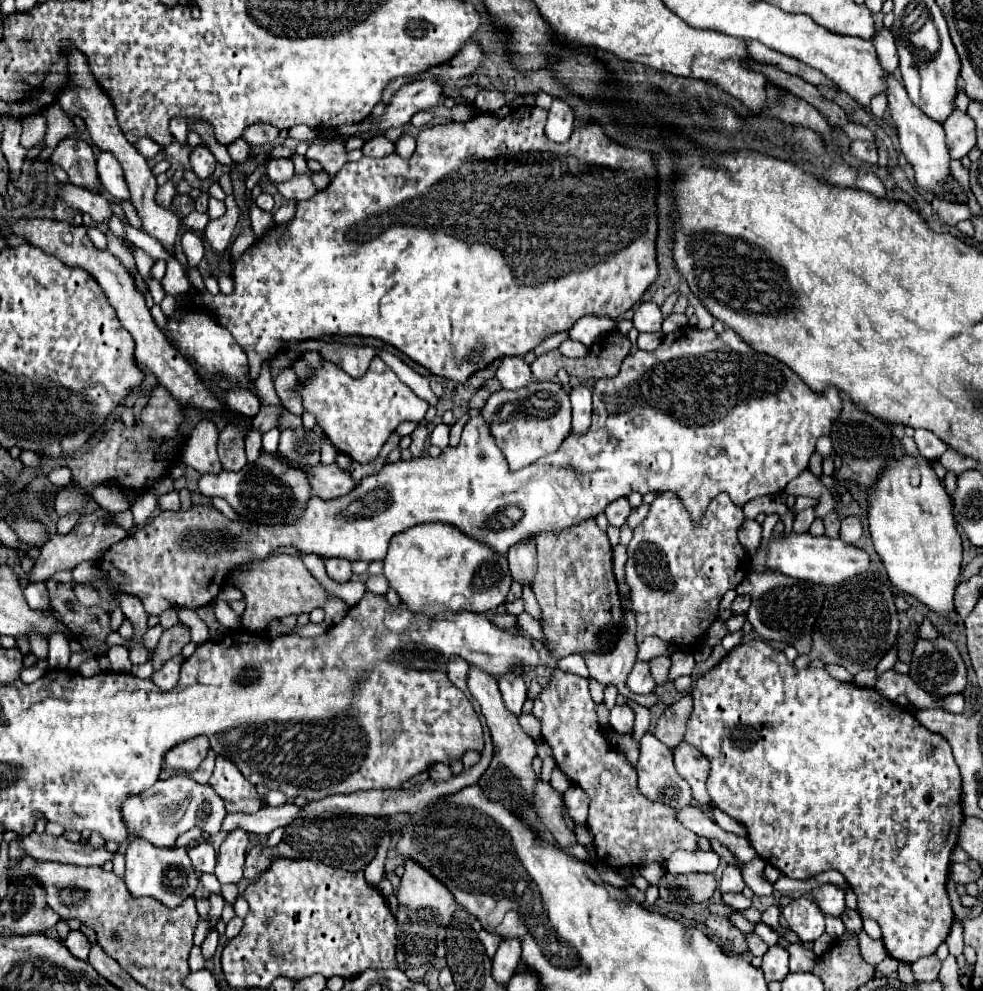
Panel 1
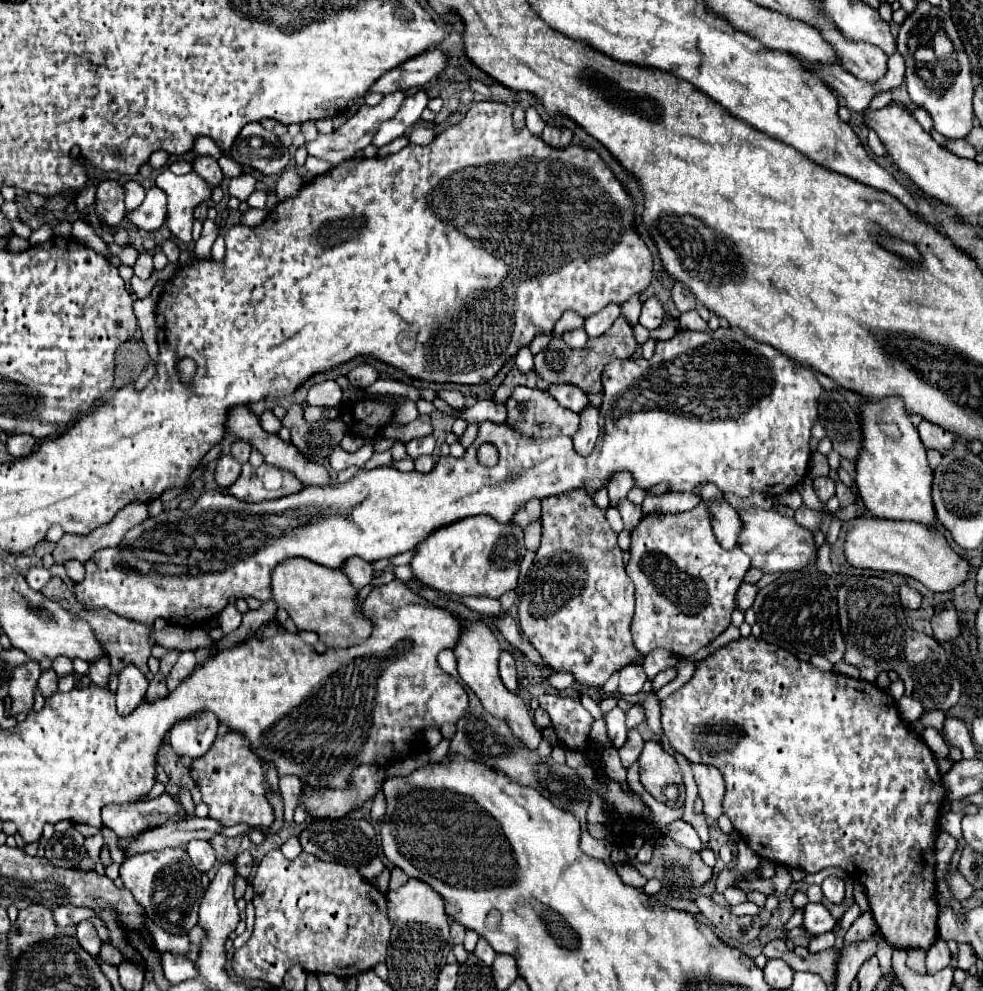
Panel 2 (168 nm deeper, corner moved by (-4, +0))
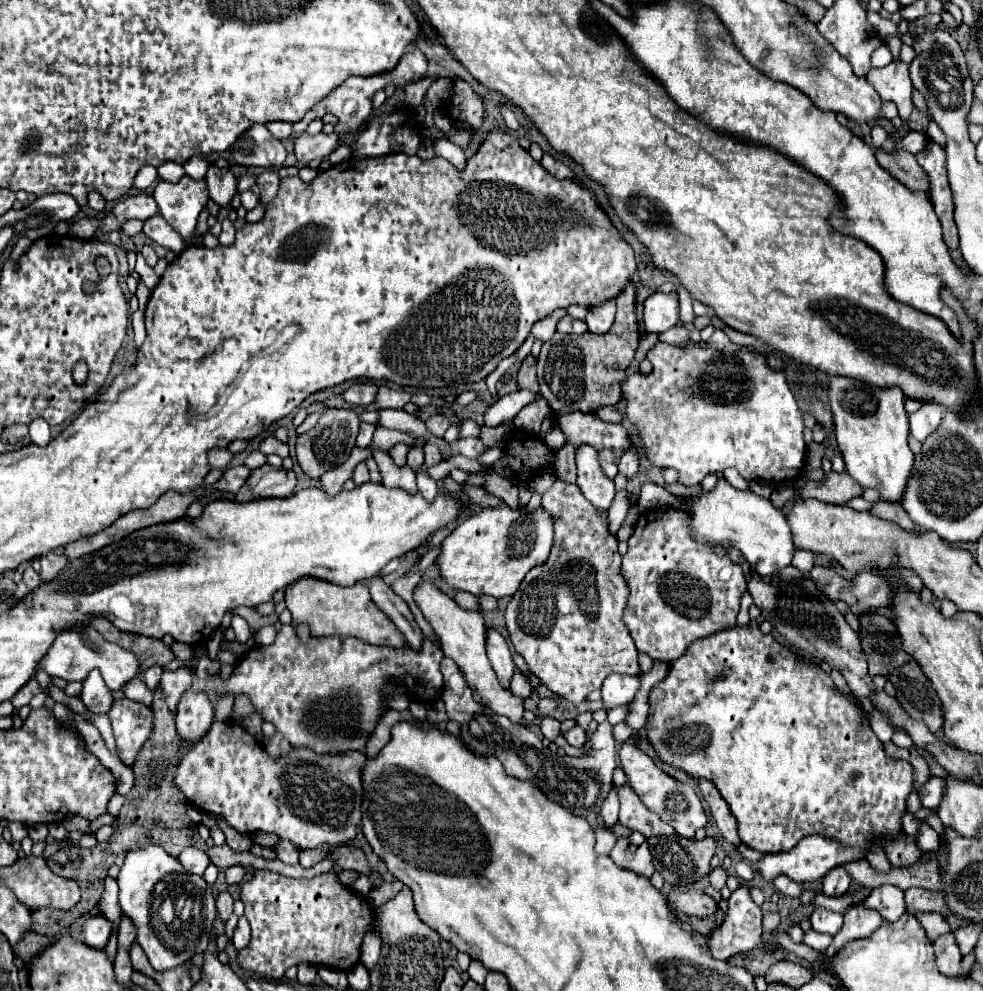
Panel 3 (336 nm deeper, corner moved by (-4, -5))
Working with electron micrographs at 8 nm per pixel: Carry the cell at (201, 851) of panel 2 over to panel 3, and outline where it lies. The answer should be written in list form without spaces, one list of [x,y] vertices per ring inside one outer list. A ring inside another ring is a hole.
[[[186,848],[178,858],[182,860],[182,866],[188,868],[188,872],[194,872],[194,874],[204,874],[204,870],[210,864],[206,852],[202,852],[198,848]]]

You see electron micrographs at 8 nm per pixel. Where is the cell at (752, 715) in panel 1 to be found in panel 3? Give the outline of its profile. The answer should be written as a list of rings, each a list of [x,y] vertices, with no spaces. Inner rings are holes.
[[[744,626],[744,628],[730,628],[724,632],[718,632],[714,636],[708,636],[704,640],[698,640],[692,644],[686,654],[670,664],[670,674],[666,680],[656,684],[650,692],[650,716],[648,716],[648,740],[658,752],[658,756],[672,764],[674,768],[684,770],[686,774],[694,778],[708,778],[716,784],[728,806],[732,808],[732,814],[736,816],[738,822],[738,836],[742,842],[758,852],[764,854],[776,854],[776,852],[788,852],[792,850],[802,838],[812,836],[812,834],[822,834],[826,838],[834,838],[842,844],[848,846],[858,846],[866,848],[872,842],[888,840],[896,842],[904,836],[902,830],[902,816],[906,814],[906,800],[914,792],[914,770],[906,760],[896,760],[890,758],[884,752],[882,742],[876,738],[876,734],[870,728],[870,720],[858,700],[852,700],[844,696],[832,682],[832,678],[820,668],[814,666],[812,662],[804,664],[798,660],[798,656],[784,646],[780,646],[770,634],[762,634],[758,628]]]

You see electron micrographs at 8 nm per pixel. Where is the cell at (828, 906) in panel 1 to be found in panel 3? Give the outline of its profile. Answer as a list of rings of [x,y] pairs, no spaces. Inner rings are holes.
[[[836,866],[836,868],[832,868],[826,876],[824,876],[824,880],[822,880],[822,884],[824,884],[824,894],[826,896],[830,896],[830,898],[840,898],[840,896],[844,896],[846,892],[848,892],[848,888],[850,888],[850,876],[846,874],[846,870],[840,866]]]

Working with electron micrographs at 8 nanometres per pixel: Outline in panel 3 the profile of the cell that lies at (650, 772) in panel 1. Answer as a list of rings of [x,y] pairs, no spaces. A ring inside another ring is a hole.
[[[628,742],[622,744],[622,748],[618,750],[618,756],[620,756],[620,766],[624,768],[624,772],[628,776],[628,784],[636,790],[636,794],[646,804],[646,808],[656,812],[666,824],[674,826],[680,836],[692,838],[698,828],[704,828],[708,824],[706,812],[704,812],[702,802],[698,800],[698,794],[692,788],[692,784],[676,780],[670,774],[666,774],[664,770],[660,770],[656,766],[656,762],[648,754],[644,754],[640,748],[636,748],[634,744],[628,744]]]

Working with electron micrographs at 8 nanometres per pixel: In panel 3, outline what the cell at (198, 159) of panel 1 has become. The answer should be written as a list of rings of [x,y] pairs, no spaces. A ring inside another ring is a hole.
[[[210,164],[204,180],[208,184],[210,198],[218,206],[226,206],[232,200],[232,196],[236,194],[236,176],[228,168],[218,168],[218,166]]]

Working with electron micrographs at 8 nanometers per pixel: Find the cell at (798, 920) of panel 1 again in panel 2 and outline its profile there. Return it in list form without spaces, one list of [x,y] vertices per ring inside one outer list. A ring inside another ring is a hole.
[[[808,903],[804,907],[804,929],[806,931],[814,935],[822,935],[822,933],[832,931],[834,925],[836,925],[836,919],[822,903]]]

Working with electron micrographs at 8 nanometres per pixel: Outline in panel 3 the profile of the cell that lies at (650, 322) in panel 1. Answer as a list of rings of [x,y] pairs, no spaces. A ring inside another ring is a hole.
[[[654,292],[644,300],[644,328],[646,332],[662,334],[678,324],[678,294]]]

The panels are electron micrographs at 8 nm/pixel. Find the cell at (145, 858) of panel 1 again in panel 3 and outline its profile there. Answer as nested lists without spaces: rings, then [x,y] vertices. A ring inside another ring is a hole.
[[[146,846],[146,848],[130,850],[120,868],[118,886],[120,886],[120,908],[126,916],[134,920],[138,928],[136,942],[144,948],[154,970],[162,972],[162,970],[176,968],[188,958],[192,958],[194,954],[200,954],[206,950],[208,940],[210,940],[210,928],[216,916],[214,894],[212,894],[212,888],[204,882],[204,878],[186,872],[178,858],[168,856],[168,852],[164,852],[164,848],[160,846]]]

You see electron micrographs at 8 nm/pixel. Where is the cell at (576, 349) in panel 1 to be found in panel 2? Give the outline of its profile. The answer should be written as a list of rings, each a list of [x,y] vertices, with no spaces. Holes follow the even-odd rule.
[[[580,327],[580,329],[566,331],[566,333],[562,335],[562,339],[564,339],[564,341],[570,345],[570,347],[584,347],[584,343],[588,341],[588,335],[586,335],[584,327]]]

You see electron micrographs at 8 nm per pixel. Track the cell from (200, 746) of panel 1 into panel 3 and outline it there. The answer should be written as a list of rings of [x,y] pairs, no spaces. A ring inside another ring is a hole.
[[[188,690],[178,702],[174,720],[180,740],[190,744],[200,742],[214,722],[214,708],[210,704],[210,698],[204,692]]]

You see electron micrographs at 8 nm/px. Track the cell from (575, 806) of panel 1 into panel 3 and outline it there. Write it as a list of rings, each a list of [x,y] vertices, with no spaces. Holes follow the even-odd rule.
[[[616,792],[608,794],[608,798],[604,800],[604,806],[602,806],[600,814],[602,814],[602,818],[604,818],[604,822],[608,826],[616,824],[616,820],[618,820],[618,796],[616,796]]]

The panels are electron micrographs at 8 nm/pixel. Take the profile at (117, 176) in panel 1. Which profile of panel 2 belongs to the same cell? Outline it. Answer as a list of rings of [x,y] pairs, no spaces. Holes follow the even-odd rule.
[[[132,181],[124,185],[124,193],[126,193],[126,211],[128,213],[134,211],[136,207],[140,207],[140,203],[144,201],[144,195],[146,195],[144,187],[140,183],[132,183]]]

